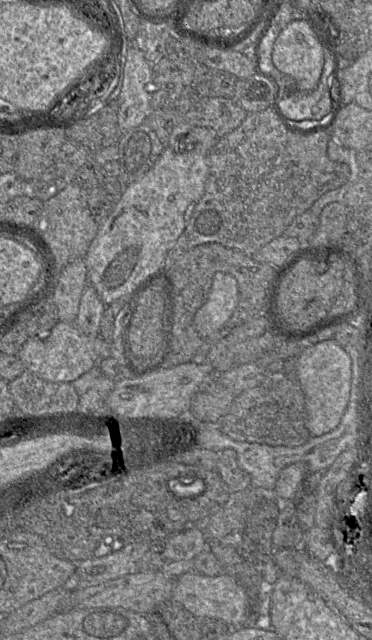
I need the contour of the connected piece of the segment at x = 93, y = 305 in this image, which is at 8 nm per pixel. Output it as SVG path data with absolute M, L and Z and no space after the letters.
M88 284L81 295L75 325L88 336L98 336L105 307L93 286Z

